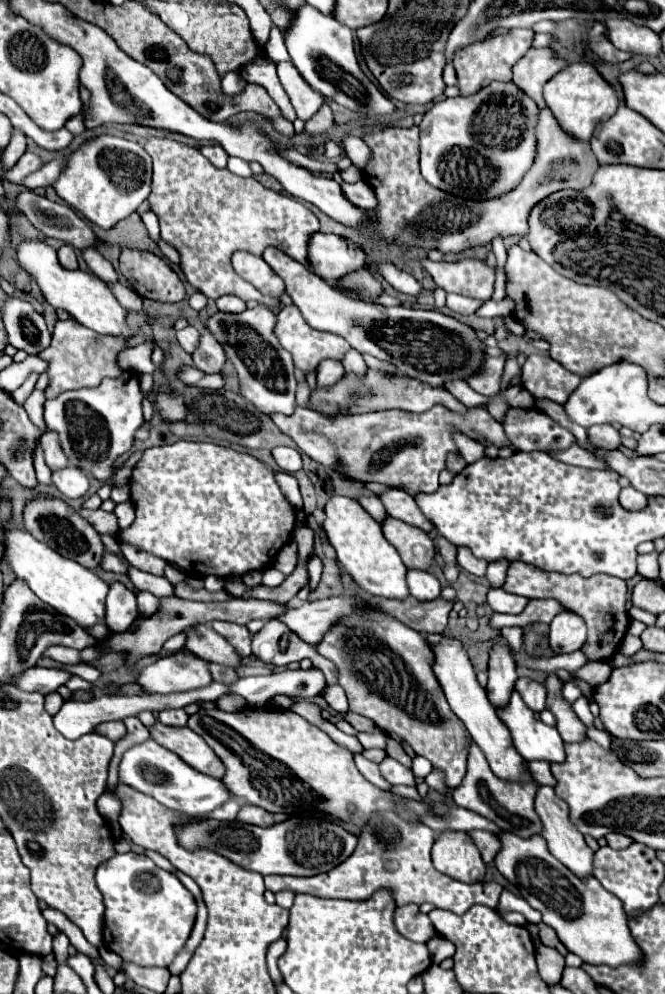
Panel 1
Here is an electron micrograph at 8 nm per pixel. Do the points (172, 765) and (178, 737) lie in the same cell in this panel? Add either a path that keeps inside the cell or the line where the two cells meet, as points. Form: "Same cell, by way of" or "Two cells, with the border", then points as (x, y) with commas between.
Two cells, with the border (151, 738), (159, 745), (165, 746), (165, 749), (176, 753), (187, 765), (196, 769), (199, 773), (204, 773), (209, 775), (209, 777), (221, 780)

